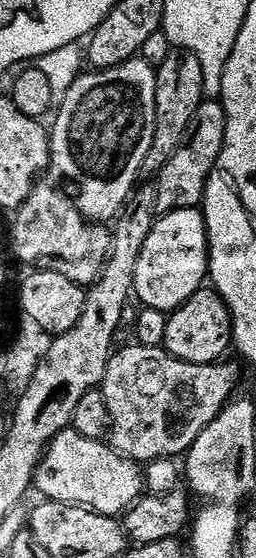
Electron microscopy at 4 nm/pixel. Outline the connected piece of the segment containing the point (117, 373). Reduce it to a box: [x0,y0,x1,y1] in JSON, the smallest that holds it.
[101,345,239,464]

